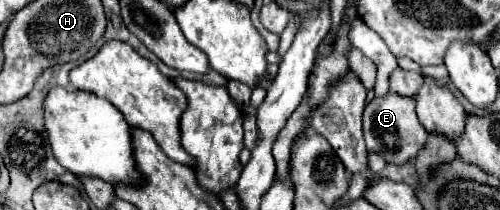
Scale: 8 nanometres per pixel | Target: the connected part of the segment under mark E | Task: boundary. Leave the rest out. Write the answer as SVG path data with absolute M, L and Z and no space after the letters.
M387 92L383 98L373 98L363 110L363 134L369 150L379 152L385 162L407 162L417 156L427 140L427 130L417 120L413 98L399 96L397 92Z

